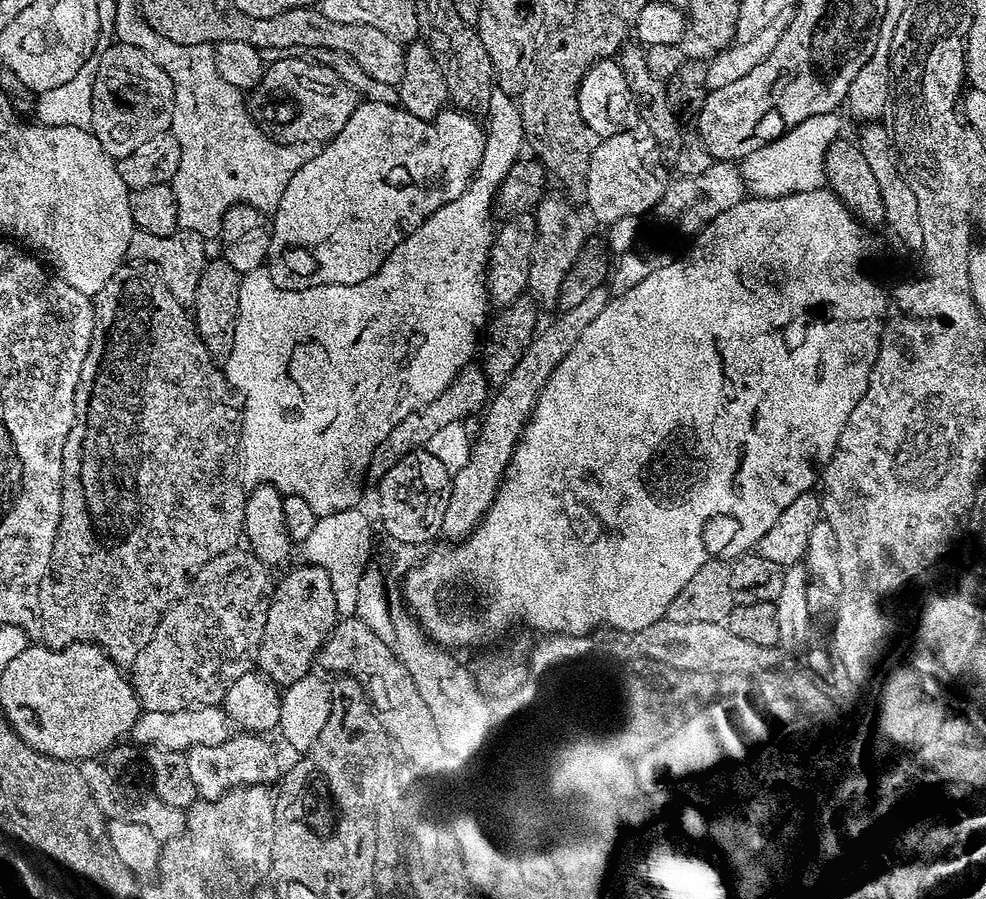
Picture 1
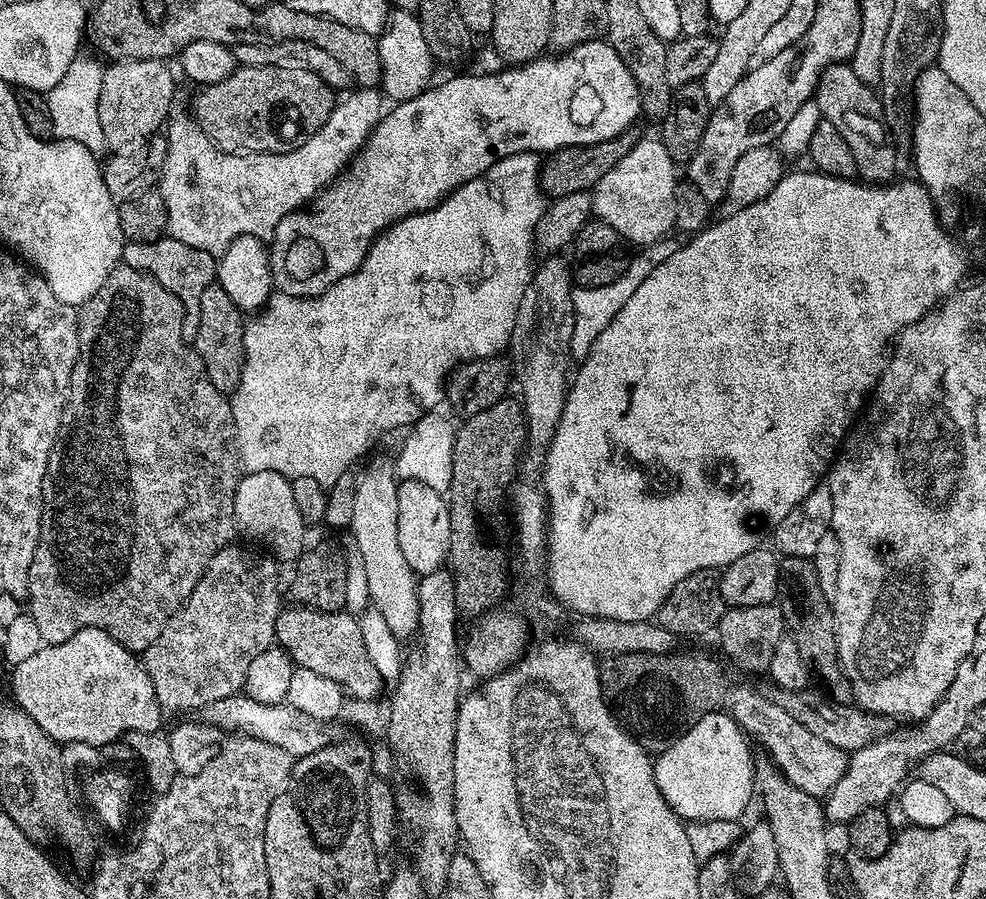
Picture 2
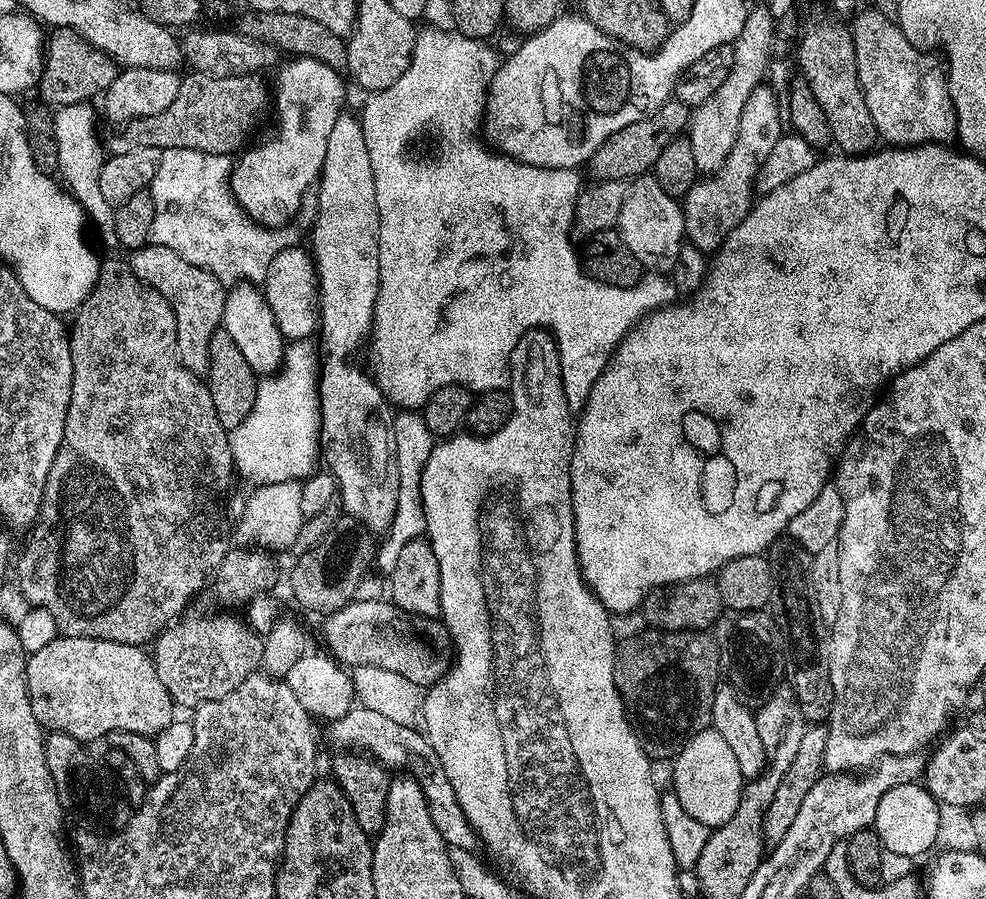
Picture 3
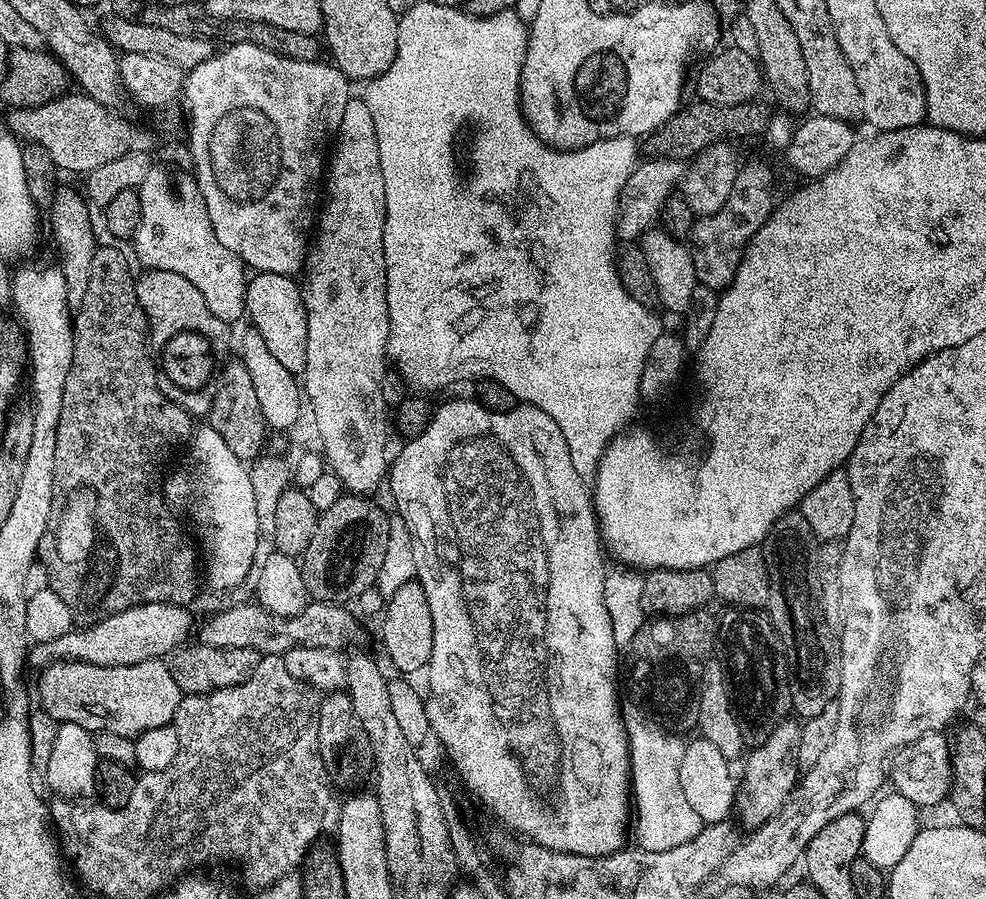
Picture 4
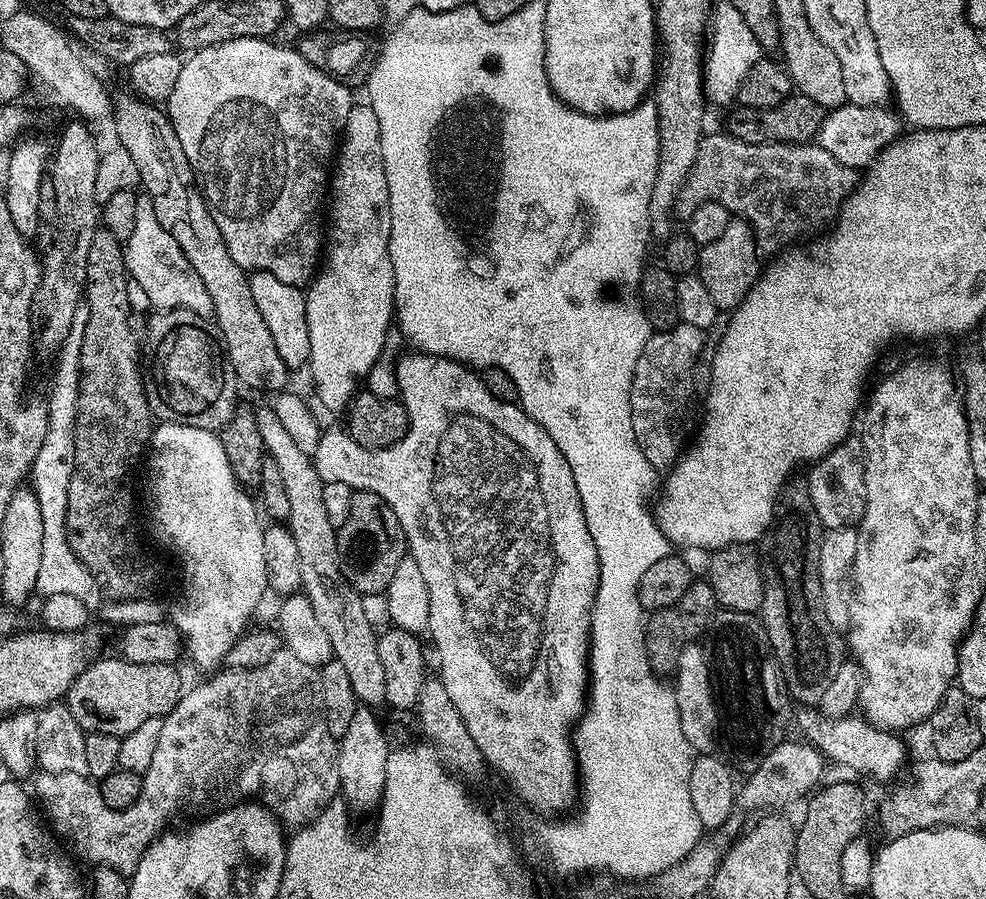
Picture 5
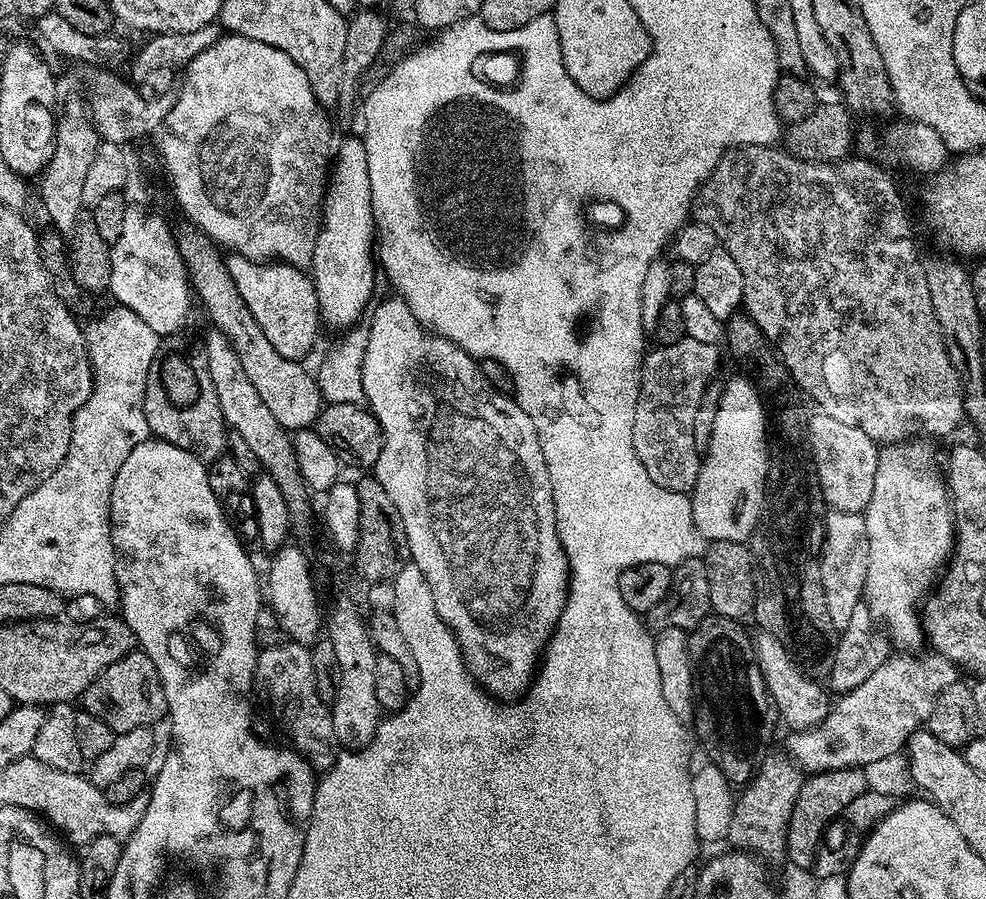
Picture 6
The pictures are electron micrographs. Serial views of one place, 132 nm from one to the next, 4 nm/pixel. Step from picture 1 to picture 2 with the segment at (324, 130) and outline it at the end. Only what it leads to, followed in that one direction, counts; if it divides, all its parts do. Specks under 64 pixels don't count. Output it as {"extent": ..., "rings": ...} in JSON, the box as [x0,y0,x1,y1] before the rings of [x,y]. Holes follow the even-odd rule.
{"extent":[192,67,337,152],"rings":[[[237,67],[230,78],[205,85],[192,109],[200,129],[223,152],[292,152],[330,118],[337,93],[310,70]]]}

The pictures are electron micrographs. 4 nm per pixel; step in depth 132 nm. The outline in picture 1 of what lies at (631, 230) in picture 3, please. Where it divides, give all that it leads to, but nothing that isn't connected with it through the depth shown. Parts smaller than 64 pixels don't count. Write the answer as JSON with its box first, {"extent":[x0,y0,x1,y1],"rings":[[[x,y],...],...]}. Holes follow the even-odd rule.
{"extent":[586,130,665,226],"rings":[[[633,130],[603,137],[590,158],[590,178],[586,178],[587,211],[592,211],[593,218],[601,220],[604,226],[622,218],[643,216],[664,196],[664,167],[665,161],[650,135]]]}

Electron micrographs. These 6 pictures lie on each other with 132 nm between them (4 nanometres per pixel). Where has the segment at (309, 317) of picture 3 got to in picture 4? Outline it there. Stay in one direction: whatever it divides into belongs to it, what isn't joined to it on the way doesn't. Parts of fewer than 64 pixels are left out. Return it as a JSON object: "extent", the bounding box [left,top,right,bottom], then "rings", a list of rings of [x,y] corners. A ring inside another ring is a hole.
{"extent":[244,272,306,373],"rings":[[[256,272],[253,277],[244,289],[244,310],[247,319],[252,319],[251,327],[262,334],[262,342],[266,342],[270,354],[278,358],[284,369],[303,373],[306,366],[306,310],[301,285],[293,277],[282,274]]]}

